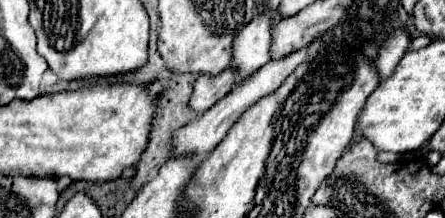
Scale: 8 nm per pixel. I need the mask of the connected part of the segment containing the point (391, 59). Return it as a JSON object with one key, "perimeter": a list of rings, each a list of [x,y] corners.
{"perimeter":[[[396,27],[396,33],[392,33],[392,37],[388,37],[388,41],[380,49],[380,57],[376,59],[380,79],[390,77],[390,73],[394,71],[394,67],[398,65],[398,61],[406,53],[408,45],[410,45],[410,37],[408,37],[406,29],[404,27]]]}

